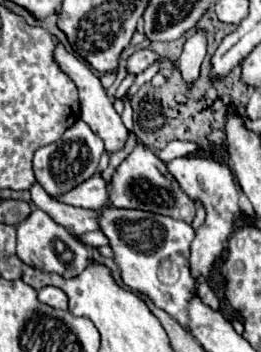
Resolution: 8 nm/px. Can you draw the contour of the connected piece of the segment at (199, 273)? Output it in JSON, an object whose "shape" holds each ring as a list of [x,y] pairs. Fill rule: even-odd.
{"shape":[[[183,157],[183,159],[173,159],[167,163],[169,173],[175,177],[175,181],[179,183],[179,187],[195,201],[199,201],[201,205],[205,205],[207,209],[207,217],[203,221],[203,225],[195,231],[195,239],[191,243],[191,257],[189,257],[189,269],[193,273],[195,279],[195,289],[197,289],[197,281],[199,277],[209,279],[209,273],[213,269],[213,265],[221,259],[225,241],[231,235],[233,229],[233,221],[235,217],[241,213],[237,201],[239,201],[239,191],[237,191],[237,181],[233,177],[233,171],[229,169],[229,165],[217,163],[213,159],[201,159],[201,157]]]}

